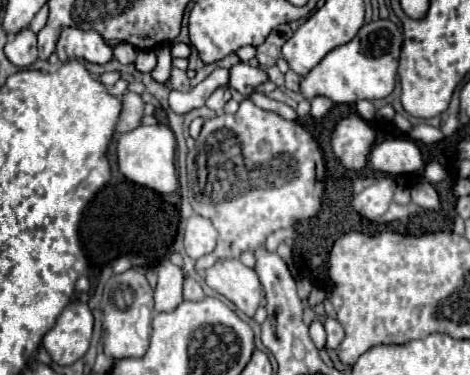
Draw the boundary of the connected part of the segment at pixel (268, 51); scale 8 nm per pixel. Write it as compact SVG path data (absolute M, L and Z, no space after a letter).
M277 25L271 35L267 37L267 41L263 45L257 47L257 61L263 69L273 67L277 63L277 59L281 57L281 47L285 45L285 41L293 35L289 25Z

